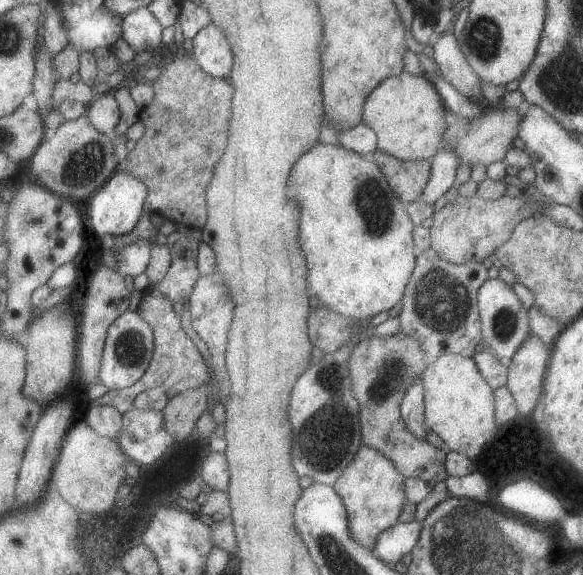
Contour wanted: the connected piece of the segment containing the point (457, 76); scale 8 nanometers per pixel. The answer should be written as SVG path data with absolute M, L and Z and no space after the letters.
M452 32L439 35L433 45L434 56L432 59L441 75L455 91L469 97L471 101L487 104L484 100L481 81L465 61L463 51Z

